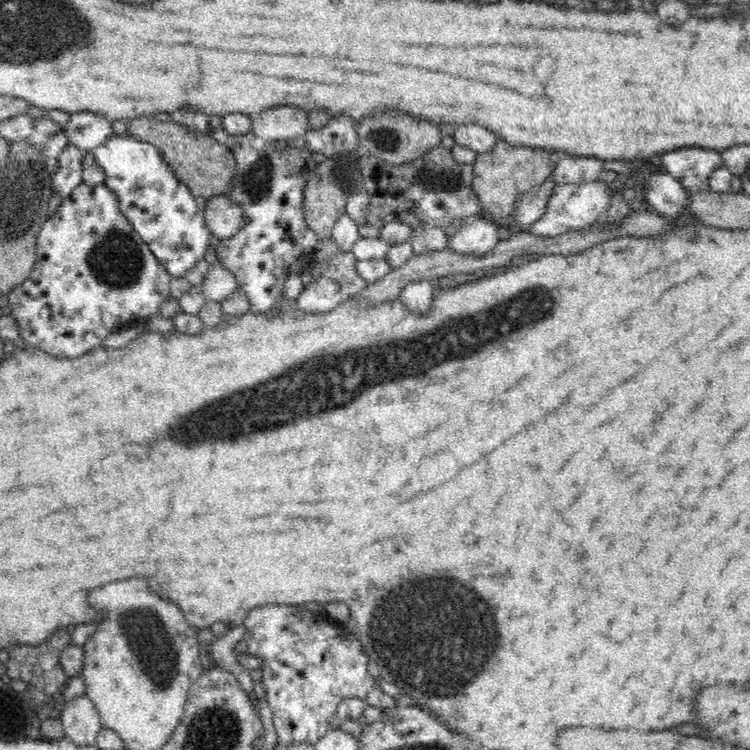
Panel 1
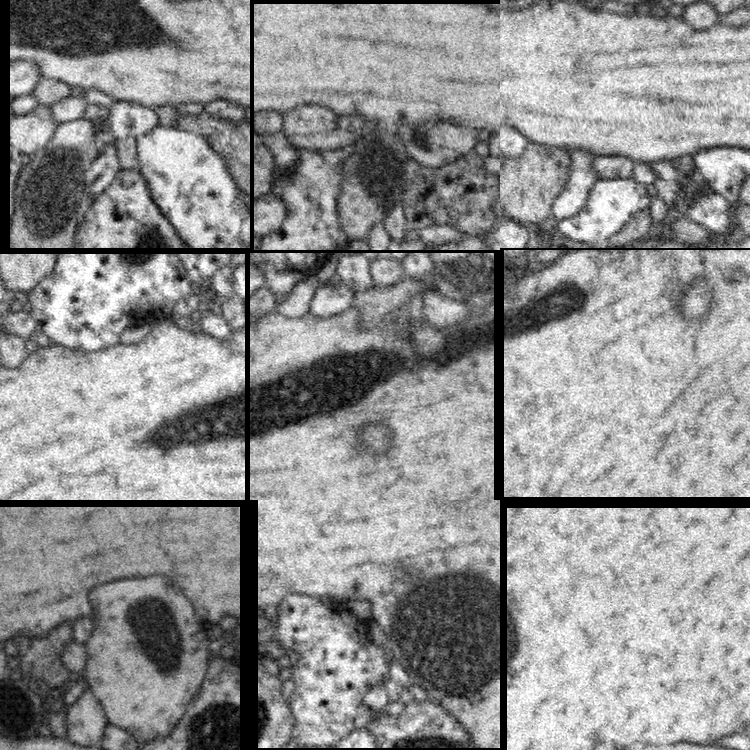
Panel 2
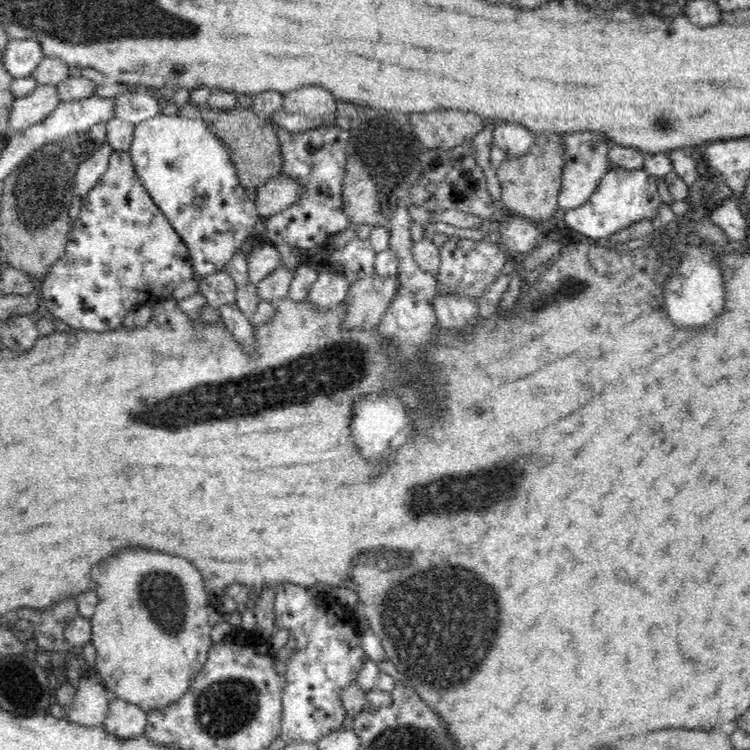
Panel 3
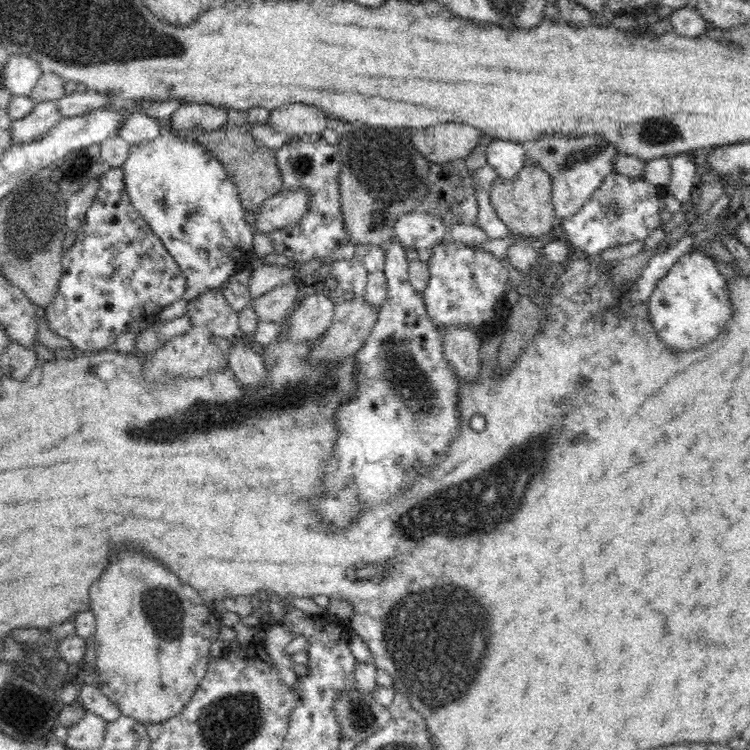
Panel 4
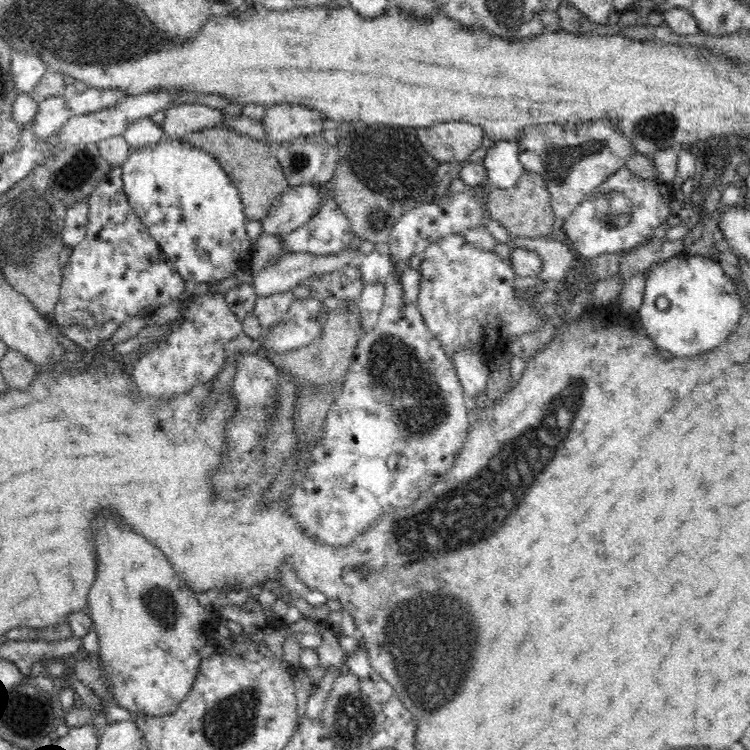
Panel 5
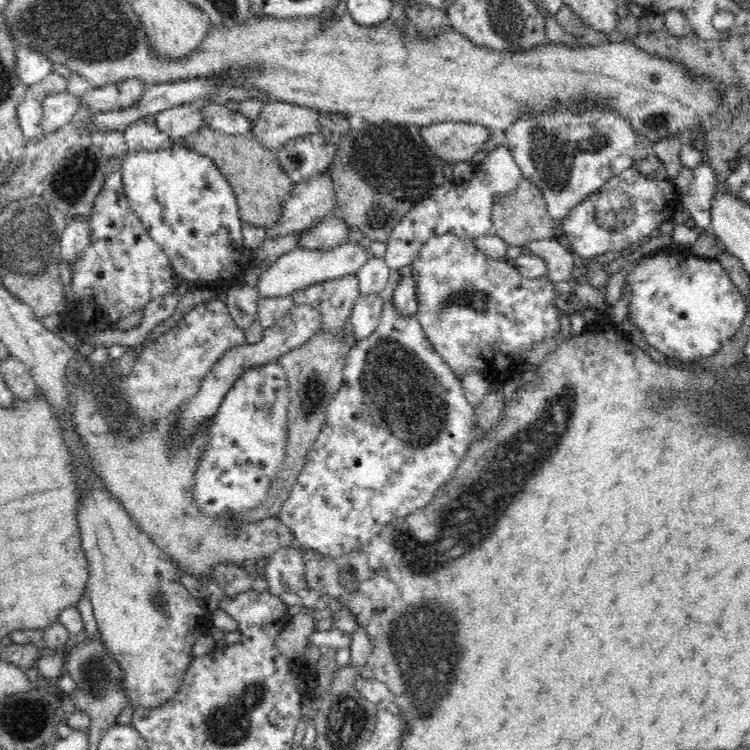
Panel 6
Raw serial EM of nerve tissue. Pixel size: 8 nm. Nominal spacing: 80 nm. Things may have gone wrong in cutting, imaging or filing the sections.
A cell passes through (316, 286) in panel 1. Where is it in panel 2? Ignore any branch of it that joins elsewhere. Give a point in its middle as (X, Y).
(331, 300)

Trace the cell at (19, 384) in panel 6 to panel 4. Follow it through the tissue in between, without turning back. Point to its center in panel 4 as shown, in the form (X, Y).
(17, 362)

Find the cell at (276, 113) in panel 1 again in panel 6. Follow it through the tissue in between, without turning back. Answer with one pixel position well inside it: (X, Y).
(278, 123)

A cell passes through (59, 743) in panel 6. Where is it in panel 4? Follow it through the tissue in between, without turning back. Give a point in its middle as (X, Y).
(88, 735)

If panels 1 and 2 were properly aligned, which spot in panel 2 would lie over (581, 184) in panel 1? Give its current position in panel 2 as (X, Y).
(610, 182)

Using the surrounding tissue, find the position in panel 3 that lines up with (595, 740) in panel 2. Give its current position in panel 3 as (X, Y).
(585, 720)

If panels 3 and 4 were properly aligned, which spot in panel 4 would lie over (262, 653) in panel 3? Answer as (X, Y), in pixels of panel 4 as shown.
(264, 669)

